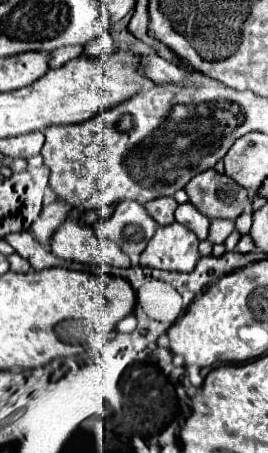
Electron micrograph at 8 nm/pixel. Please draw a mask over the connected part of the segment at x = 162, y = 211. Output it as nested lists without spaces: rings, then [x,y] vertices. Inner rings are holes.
[[[161,197],[161,199],[153,199],[149,201],[147,205],[147,211],[149,215],[159,223],[159,225],[171,225],[175,219],[173,219],[173,213],[177,209],[177,201],[173,197]]]

